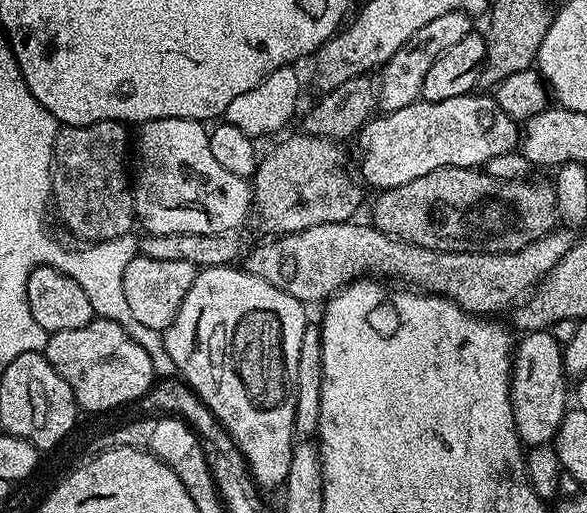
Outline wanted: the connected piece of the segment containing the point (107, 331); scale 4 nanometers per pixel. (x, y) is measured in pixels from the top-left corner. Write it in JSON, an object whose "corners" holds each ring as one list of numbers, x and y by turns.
{"corners":[[95,317,80,329,53,332,46,340,44,354,52,369,68,381,68,389,72,389,83,412,110,411,133,399,141,400,156,382,152,357,132,341,120,324,101,317]]}

